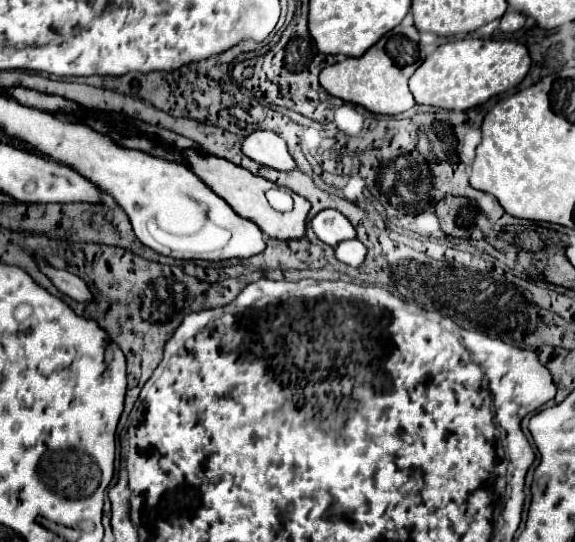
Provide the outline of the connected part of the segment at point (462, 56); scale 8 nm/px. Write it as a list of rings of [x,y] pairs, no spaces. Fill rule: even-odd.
[[[460,39],[440,45],[410,77],[410,91],[420,105],[442,109],[472,109],[522,83],[530,69],[528,47],[518,41]]]

